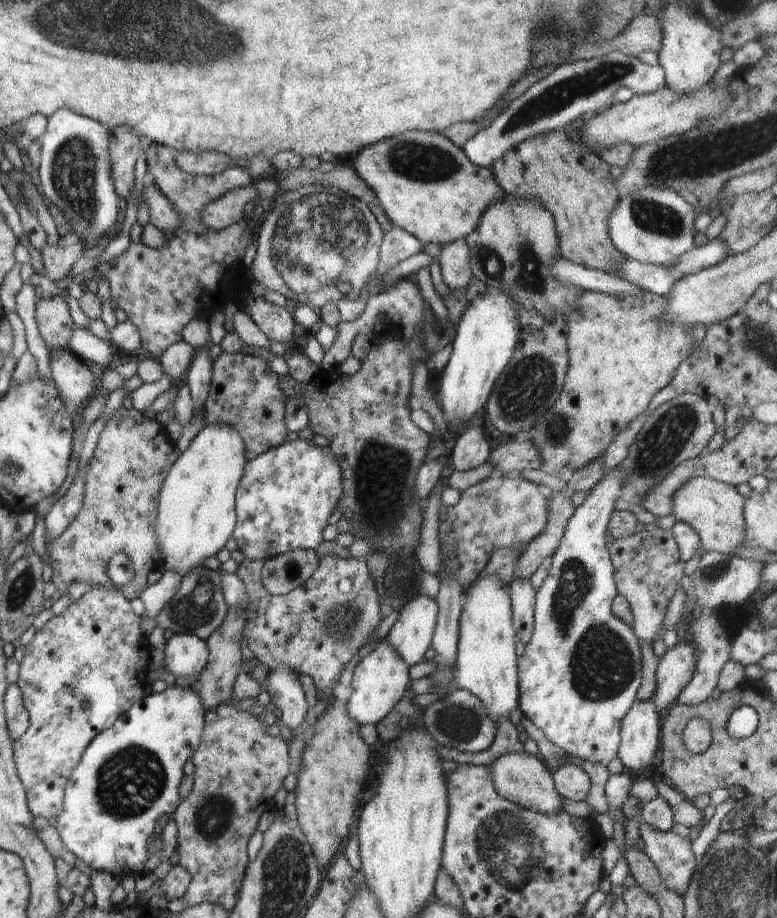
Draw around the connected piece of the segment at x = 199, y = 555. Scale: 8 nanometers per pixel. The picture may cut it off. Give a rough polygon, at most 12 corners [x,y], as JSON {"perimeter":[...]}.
{"perimeter":[[206,424],[158,495],[163,568],[231,546],[240,434]]}

